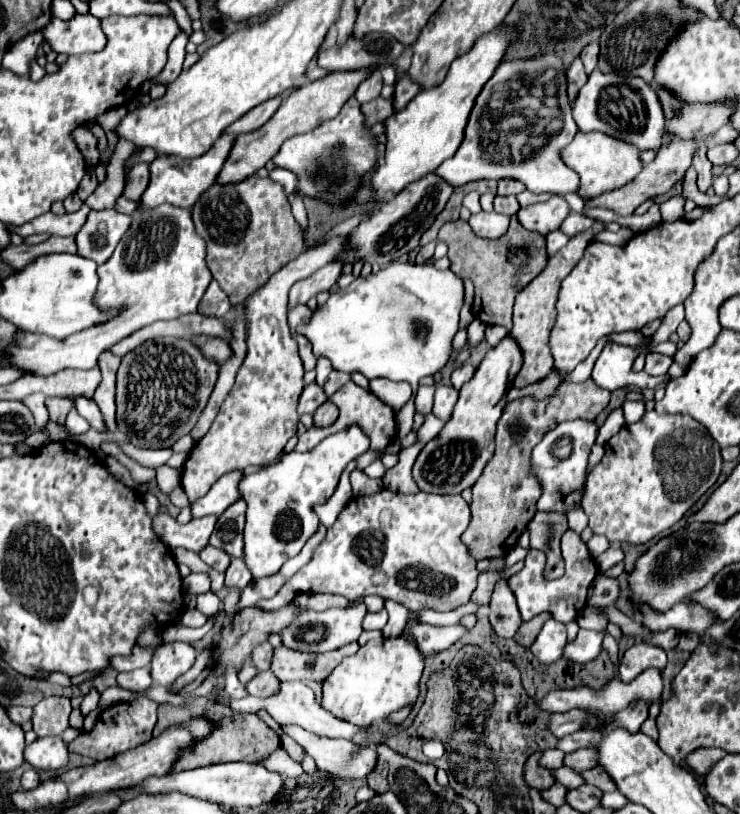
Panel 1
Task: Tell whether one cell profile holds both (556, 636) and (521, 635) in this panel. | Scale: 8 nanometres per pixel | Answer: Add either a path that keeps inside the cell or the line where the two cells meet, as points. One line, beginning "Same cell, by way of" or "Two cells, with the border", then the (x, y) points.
Two cells, with the border (529, 648), (534, 643), (536, 636), (540, 633), (541, 627), (544, 625), (544, 622), (552, 618)

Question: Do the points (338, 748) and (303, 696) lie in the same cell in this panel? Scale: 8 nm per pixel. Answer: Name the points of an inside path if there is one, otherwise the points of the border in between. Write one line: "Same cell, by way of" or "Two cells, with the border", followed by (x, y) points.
Two cells, with the border (282, 727), (285, 727), (287, 725), (298, 725), (306, 729), (310, 733), (318, 735), (319, 737), (328, 737), (332, 739), (352, 739)

